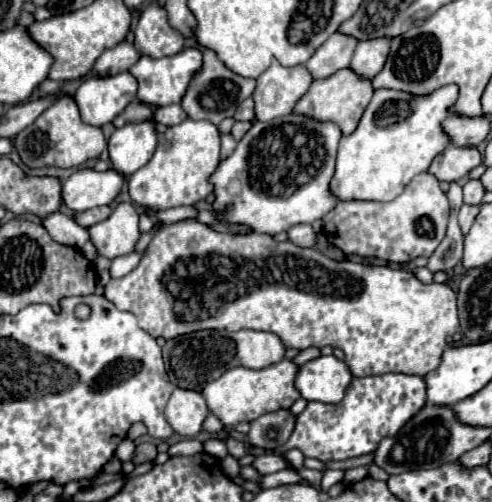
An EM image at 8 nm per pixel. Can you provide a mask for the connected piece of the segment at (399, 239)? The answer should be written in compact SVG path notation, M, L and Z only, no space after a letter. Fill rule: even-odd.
M420 173L406 185L402 195L398 195L396 199L392 199L388 203L338 201L336 209L332 213L328 213L322 221L324 221L324 233L326 233L328 241L334 247L342 249L344 253L360 255L360 257L376 257L376 259L390 261L390 263L406 263L416 257L430 257L434 253L434 249L444 239L446 225L448 225L448 213L450 213L448 199L446 199L446 193L440 189L438 179L430 173Z

